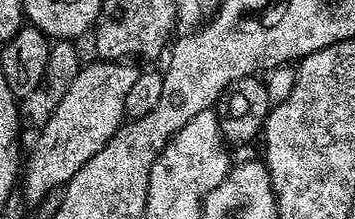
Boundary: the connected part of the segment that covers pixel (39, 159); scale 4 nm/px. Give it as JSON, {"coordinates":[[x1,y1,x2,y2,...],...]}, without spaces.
{"coordinates":[[127,60,94,61,80,68,65,96,61,96,61,104,57,104,53,116,49,116,47,123,36,133,39,135,31,146,31,155,28,158,26,155,25,165,21,170,21,193,28,203,39,202,46,194,66,187,67,182,73,180,73,176,77,176,81,168,85,168,87,161,101,152,103,145,119,131,125,121,125,96,135,79,136,67,131,67,132,63]]}

